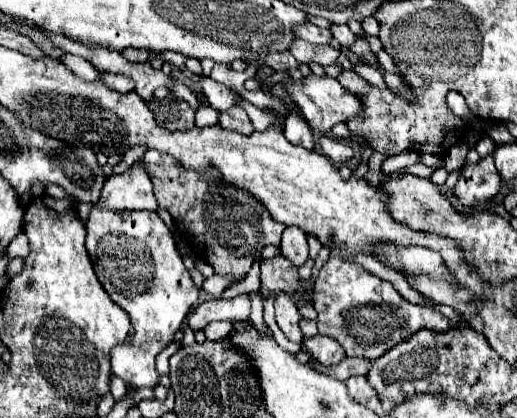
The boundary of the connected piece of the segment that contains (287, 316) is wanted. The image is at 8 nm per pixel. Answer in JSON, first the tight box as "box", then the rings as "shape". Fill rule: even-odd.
{"box":[274,293,302,343],"shape":[[[278,293],[276,295],[278,299],[274,299],[274,309],[276,309],[276,323],[278,327],[284,331],[284,335],[294,341],[294,343],[300,343],[302,341],[302,333],[300,333],[300,327],[298,327],[298,321],[300,321],[300,313],[292,301],[292,297],[288,293]]]}

